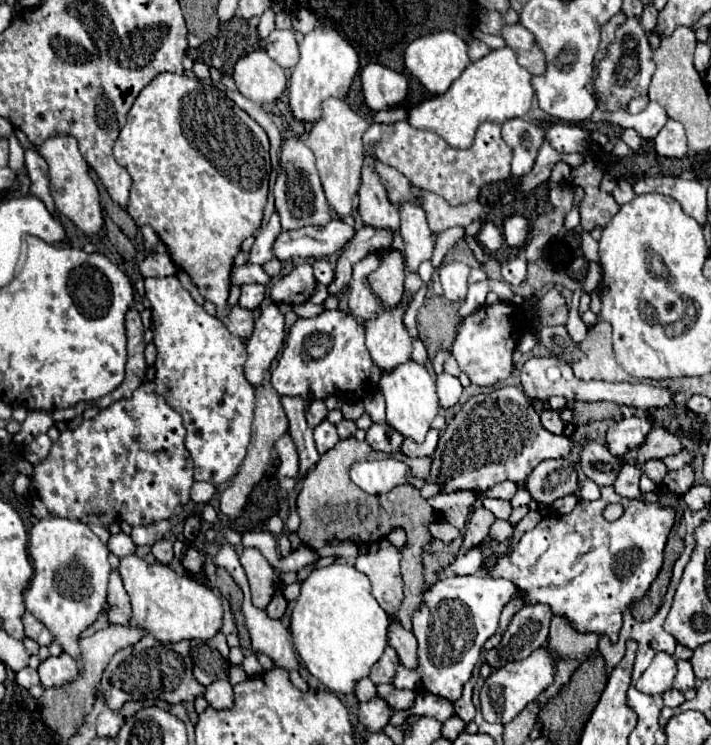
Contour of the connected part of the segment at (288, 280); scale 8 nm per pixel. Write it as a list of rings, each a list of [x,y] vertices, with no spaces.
[[[307,263],[295,267],[289,275],[271,283],[271,299],[277,303],[281,301],[289,305],[305,303],[309,301],[313,291],[315,291],[315,277],[311,265]]]

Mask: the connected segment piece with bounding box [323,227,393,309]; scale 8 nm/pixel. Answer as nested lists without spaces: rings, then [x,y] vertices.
[[[375,227],[359,229],[353,237],[353,243],[349,243],[349,247],[345,247],[339,257],[339,263],[335,269],[335,281],[329,285],[331,295],[323,303],[325,309],[337,309],[337,293],[347,291],[353,265],[373,251],[387,251],[391,243],[393,243],[391,229],[375,229]]]

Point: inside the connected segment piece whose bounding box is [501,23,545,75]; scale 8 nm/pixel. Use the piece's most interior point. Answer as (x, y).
(517, 38)

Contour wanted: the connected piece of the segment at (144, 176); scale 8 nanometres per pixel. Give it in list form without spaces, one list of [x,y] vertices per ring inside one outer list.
[[[161,73],[157,75],[157,79],[153,79],[141,93],[139,97],[135,99],[131,111],[129,111],[129,117],[127,117],[127,123],[125,127],[121,129],[119,133],[119,139],[115,141],[115,147],[113,147],[113,155],[117,159],[119,165],[123,165],[131,179],[133,179],[133,187],[131,187],[131,199],[129,199],[129,205],[127,205],[127,213],[133,217],[133,221],[137,225],[149,225],[153,227],[153,231],[159,235],[159,239],[165,243],[167,251],[169,251],[169,257],[171,261],[183,269],[191,279],[193,283],[197,285],[199,293],[211,301],[217,309],[217,319],[233,333],[237,335],[239,339],[247,341],[253,333],[253,325],[255,325],[255,319],[253,319],[253,311],[251,309],[243,309],[239,305],[233,305],[229,307],[227,299],[229,299],[229,289],[231,289],[231,271],[233,271],[233,261],[237,257],[237,253],[241,251],[241,243],[255,235],[261,227],[261,219],[263,219],[263,209],[265,209],[265,203],[267,203],[267,189],[269,189],[269,169],[271,169],[271,161],[269,161],[269,139],[267,139],[267,133],[261,129],[261,125],[257,121],[253,121],[243,109],[239,109],[223,91],[219,91],[217,87],[213,85],[207,85],[207,83],[201,83],[199,79],[191,79],[187,75],[177,75],[177,73]]]

